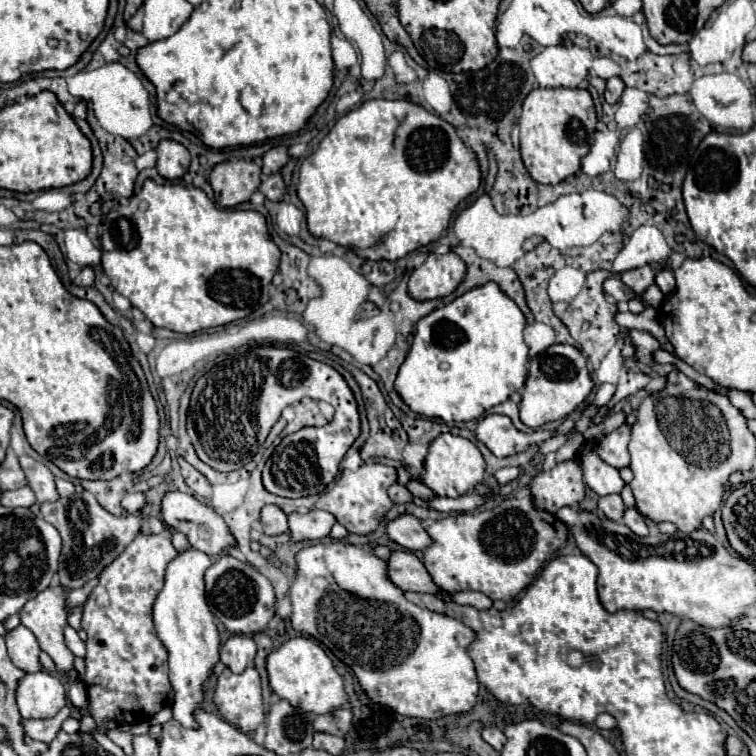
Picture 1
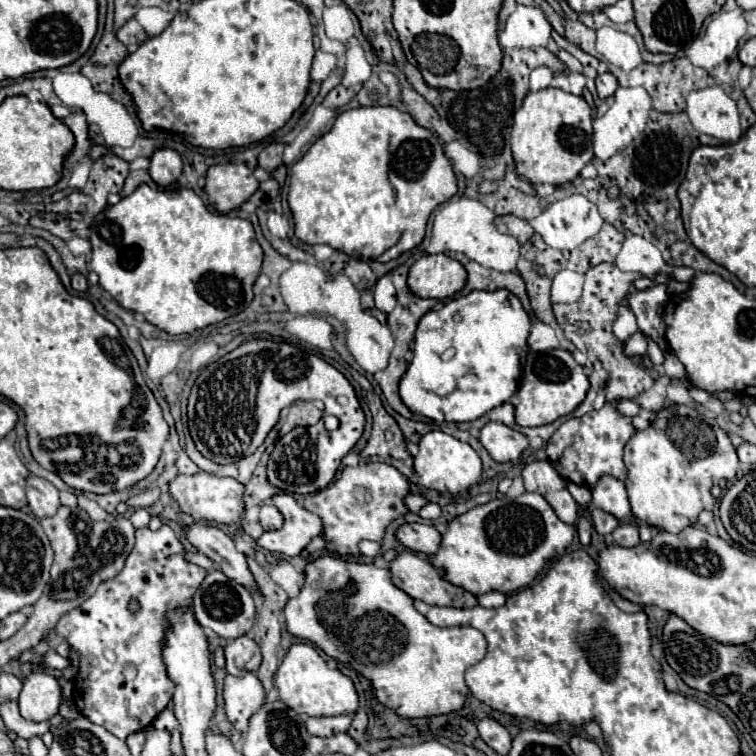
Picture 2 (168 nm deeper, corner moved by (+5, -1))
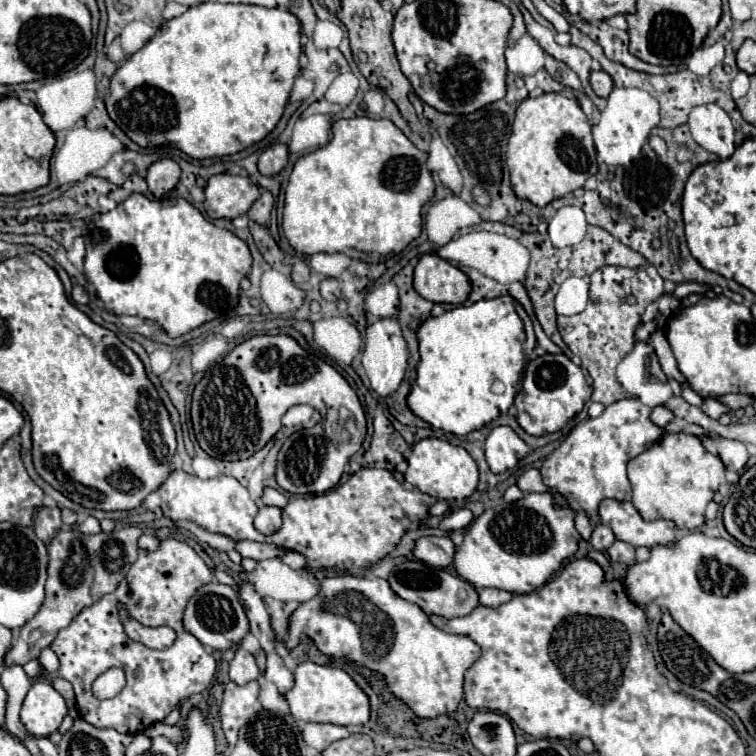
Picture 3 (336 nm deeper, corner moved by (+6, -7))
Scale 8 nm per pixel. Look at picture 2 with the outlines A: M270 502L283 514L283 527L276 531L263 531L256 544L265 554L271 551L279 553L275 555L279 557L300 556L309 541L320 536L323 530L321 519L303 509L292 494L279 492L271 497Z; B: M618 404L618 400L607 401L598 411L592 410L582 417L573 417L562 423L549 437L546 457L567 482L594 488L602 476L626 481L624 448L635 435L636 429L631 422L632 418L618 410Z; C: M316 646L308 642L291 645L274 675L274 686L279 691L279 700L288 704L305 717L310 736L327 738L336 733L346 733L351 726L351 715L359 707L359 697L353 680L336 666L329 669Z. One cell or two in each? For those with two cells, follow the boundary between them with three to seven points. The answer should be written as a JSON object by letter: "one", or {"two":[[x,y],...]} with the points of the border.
{"A":"one","B":"one","C":{"two":[[350,716],[348,714],[336,714],[334,716],[317,715],[305,717]]}}

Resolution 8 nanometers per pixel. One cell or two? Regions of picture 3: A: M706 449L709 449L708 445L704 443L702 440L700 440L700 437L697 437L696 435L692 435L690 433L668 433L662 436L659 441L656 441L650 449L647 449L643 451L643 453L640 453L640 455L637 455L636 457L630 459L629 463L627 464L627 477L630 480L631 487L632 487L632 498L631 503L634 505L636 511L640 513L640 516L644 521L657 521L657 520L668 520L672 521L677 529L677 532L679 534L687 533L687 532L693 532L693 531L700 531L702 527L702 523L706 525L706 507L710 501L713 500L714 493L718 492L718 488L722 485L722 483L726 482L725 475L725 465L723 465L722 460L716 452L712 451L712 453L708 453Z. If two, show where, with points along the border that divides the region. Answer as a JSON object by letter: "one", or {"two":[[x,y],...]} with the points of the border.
{"A":"one"}

